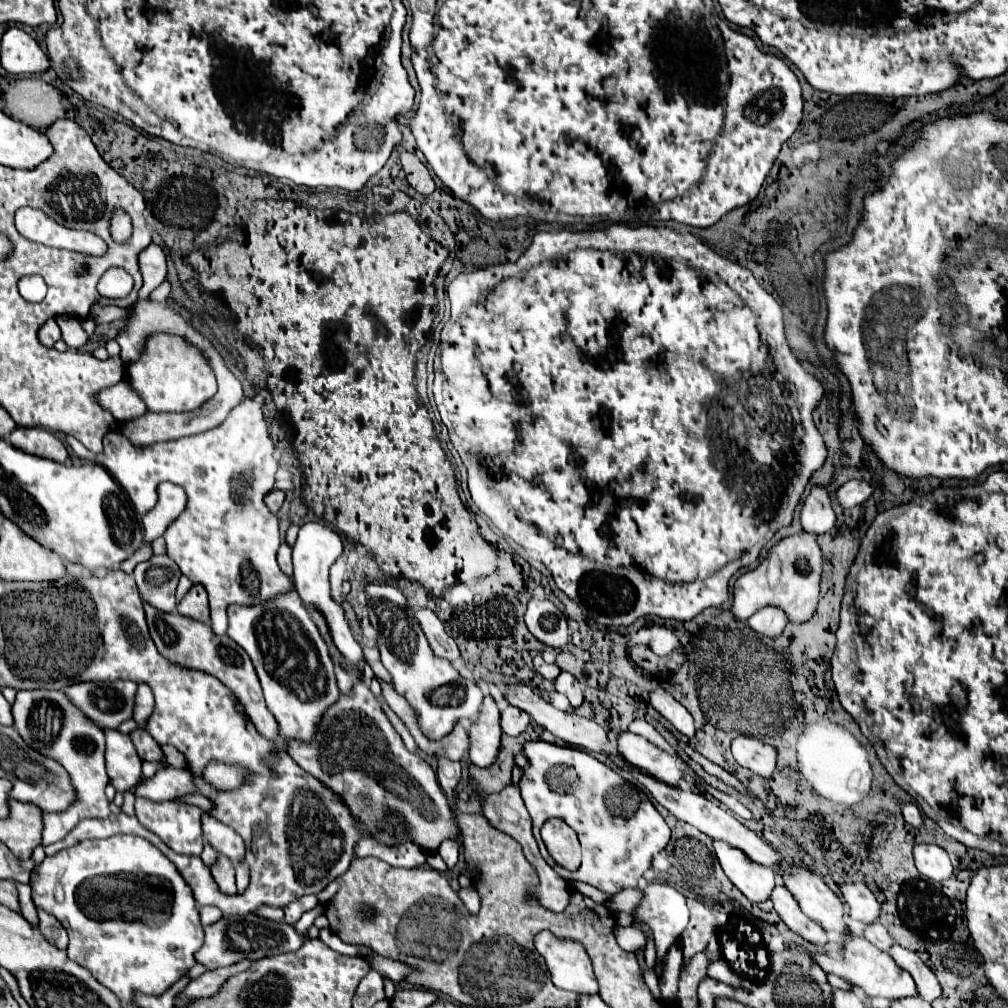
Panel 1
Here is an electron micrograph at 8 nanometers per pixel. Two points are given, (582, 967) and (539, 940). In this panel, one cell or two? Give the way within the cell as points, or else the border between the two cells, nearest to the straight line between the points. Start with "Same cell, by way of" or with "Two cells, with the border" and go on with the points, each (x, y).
Same cell, by way of (556, 945)

